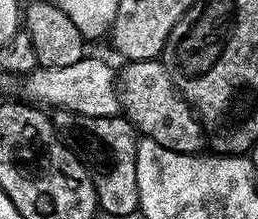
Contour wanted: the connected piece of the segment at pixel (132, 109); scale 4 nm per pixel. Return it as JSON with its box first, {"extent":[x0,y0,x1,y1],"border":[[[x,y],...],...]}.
{"extent":[117,59,205,155],"border":[[[136,59],[126,64],[124,71],[120,70],[117,75],[117,86],[119,88],[119,102],[122,114],[128,123],[135,128],[140,136],[157,141],[170,151],[176,151],[182,155],[197,155],[204,150],[205,132],[199,121],[198,115],[183,99],[183,94],[173,85],[169,73],[164,69],[159,59]]]}

